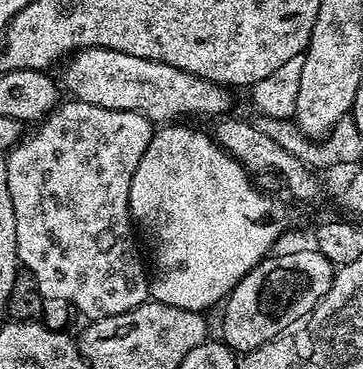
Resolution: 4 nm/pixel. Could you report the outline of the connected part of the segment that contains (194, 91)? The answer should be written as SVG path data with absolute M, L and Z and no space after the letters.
M83 47L65 60L62 69L61 86L66 86L77 102L96 105L100 109L140 113L154 125L173 124L183 118L181 115L222 117L229 112L226 110L230 107L231 88L221 87L219 83L192 73L184 73L160 61L132 57L132 53L120 53L116 49L103 47Z

